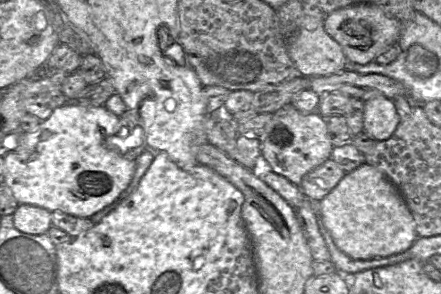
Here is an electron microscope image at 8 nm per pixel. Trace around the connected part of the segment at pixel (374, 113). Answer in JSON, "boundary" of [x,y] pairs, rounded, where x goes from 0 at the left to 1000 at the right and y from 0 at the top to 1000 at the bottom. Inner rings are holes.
{"boundary":[[[857,327],[825,350],[825,449],[855,480],[878,476],[896,449],[907,398],[891,340]]]}

